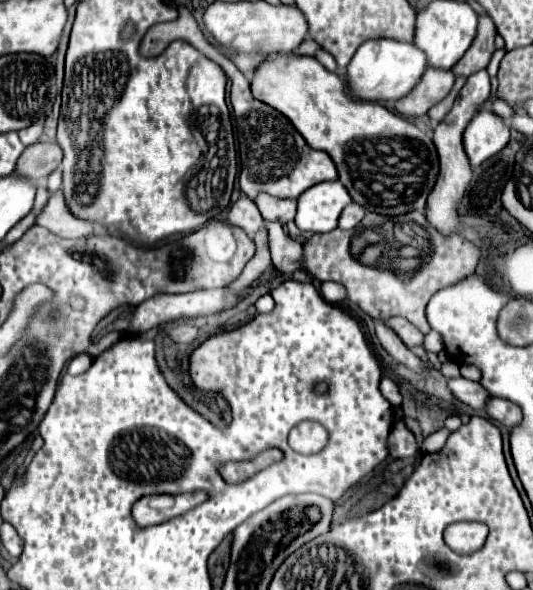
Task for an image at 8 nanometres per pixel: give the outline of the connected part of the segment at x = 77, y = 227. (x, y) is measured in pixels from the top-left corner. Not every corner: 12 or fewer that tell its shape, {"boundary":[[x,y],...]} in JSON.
{"boundary":[[61,191],[51,195],[39,225],[65,239],[95,235],[91,221],[69,213]]}

